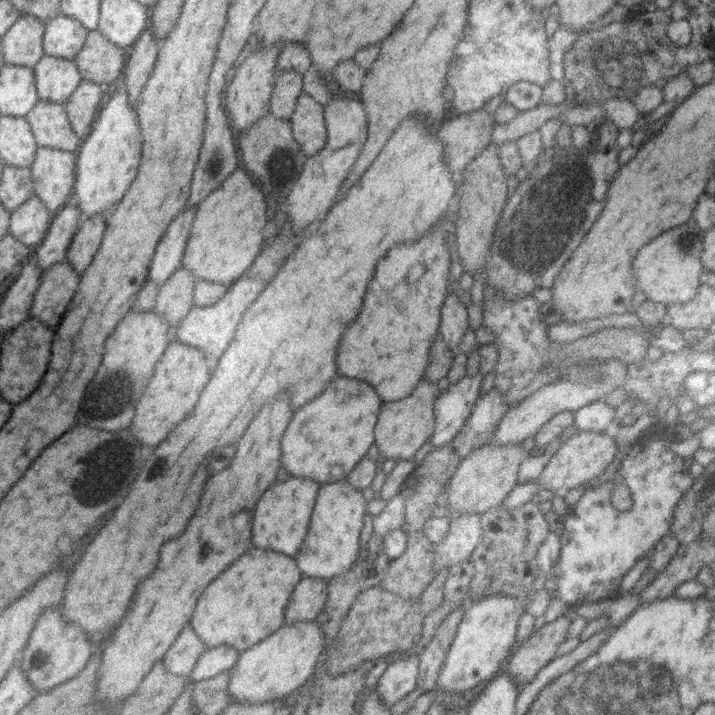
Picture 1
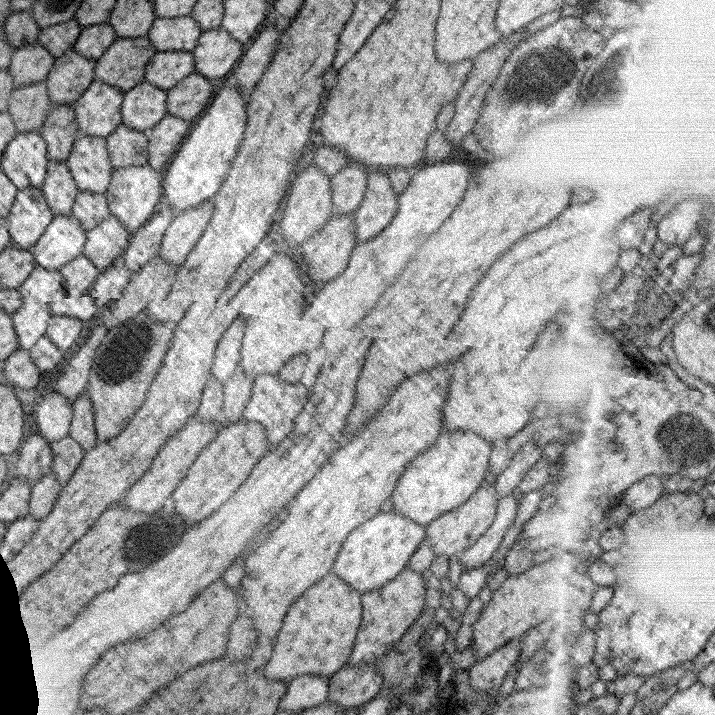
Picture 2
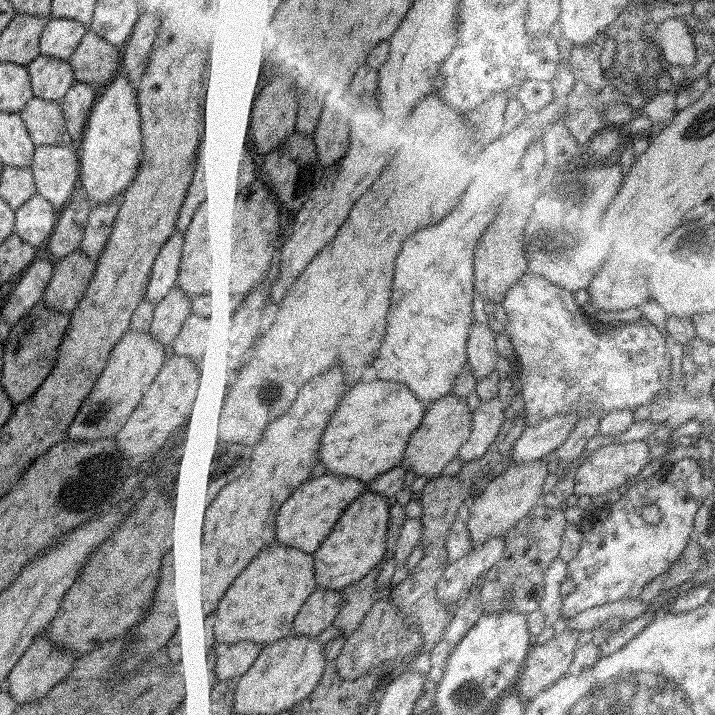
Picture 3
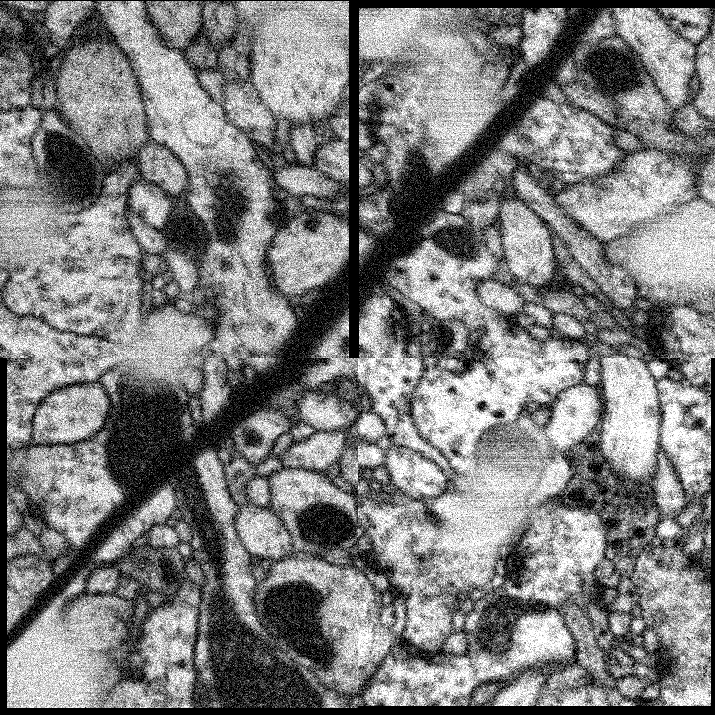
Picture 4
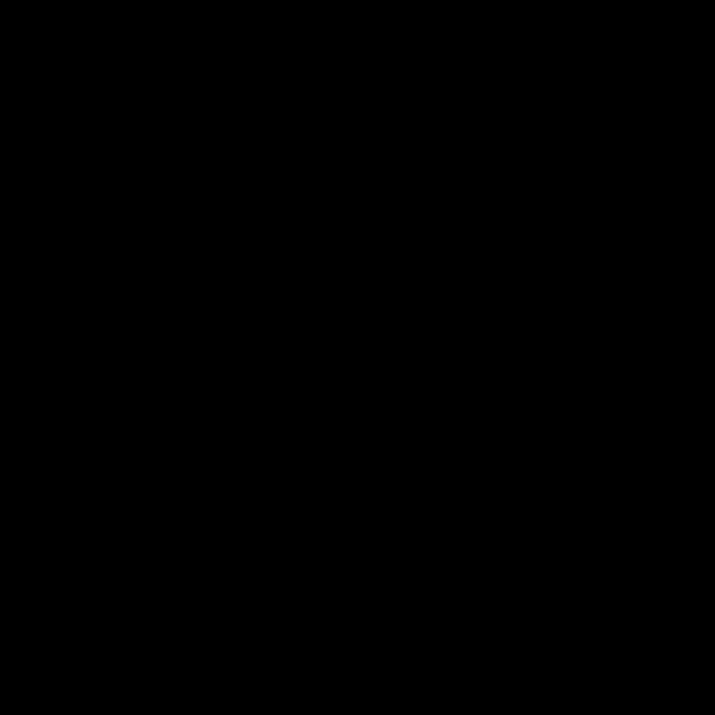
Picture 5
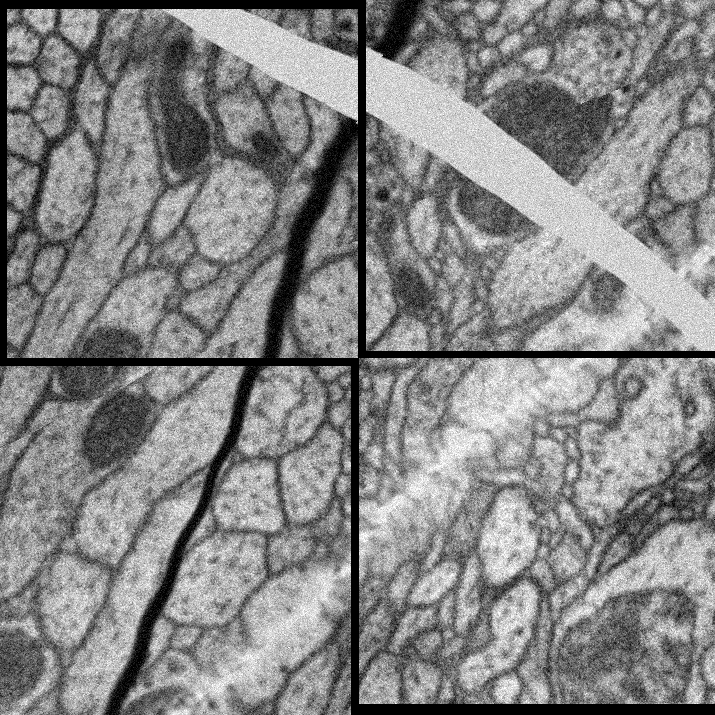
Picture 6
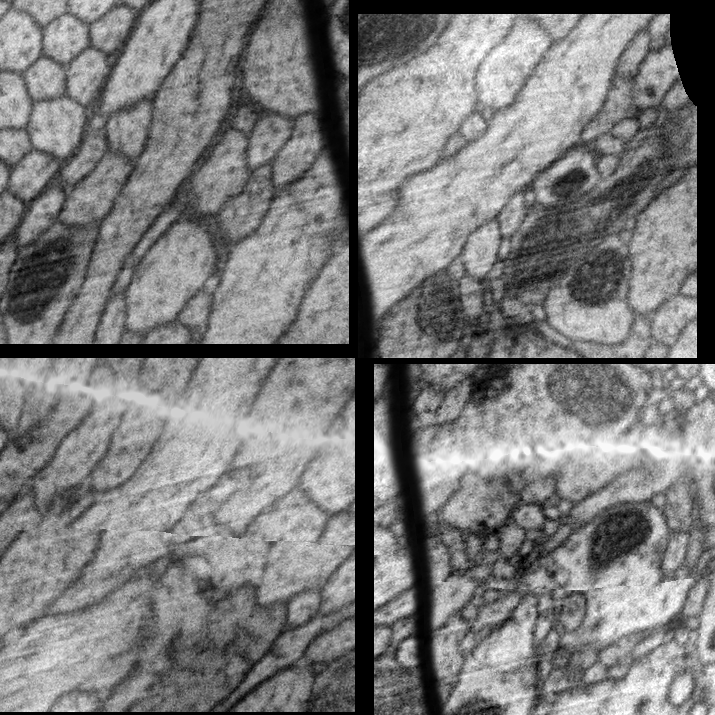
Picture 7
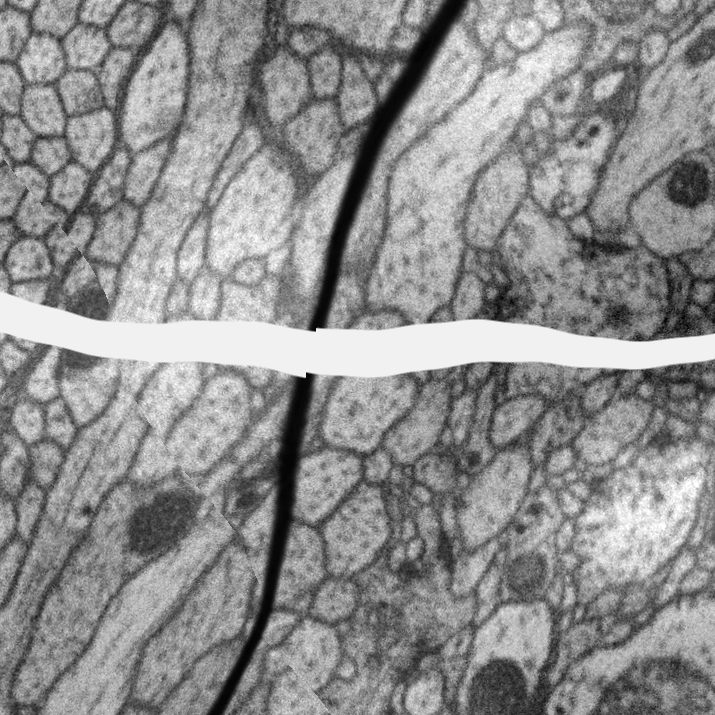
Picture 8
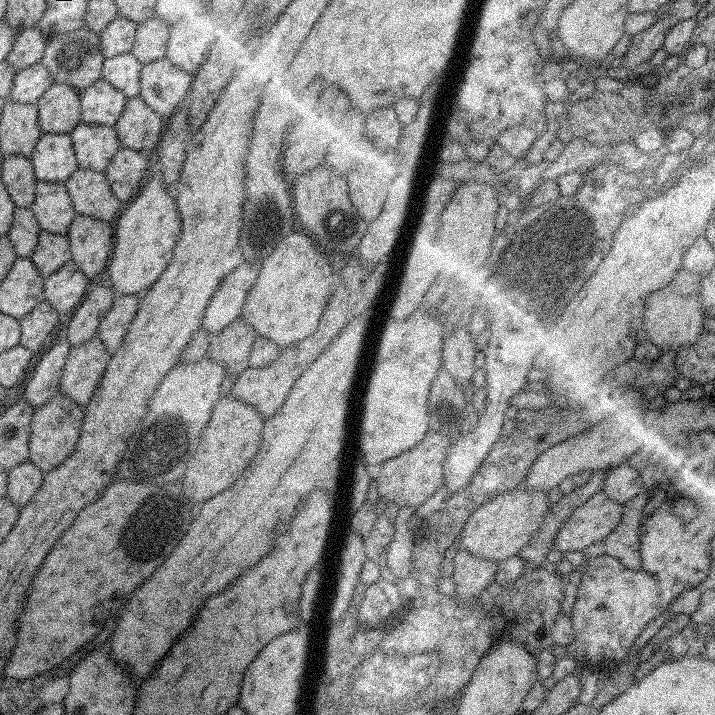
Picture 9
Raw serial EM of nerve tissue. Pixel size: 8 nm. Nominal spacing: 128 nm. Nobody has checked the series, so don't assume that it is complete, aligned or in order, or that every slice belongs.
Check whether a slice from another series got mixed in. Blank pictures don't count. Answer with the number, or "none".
4

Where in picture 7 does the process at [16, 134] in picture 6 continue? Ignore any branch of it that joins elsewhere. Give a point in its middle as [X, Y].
[46, 78]

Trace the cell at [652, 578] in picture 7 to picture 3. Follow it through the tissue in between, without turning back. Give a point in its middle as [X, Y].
[618, 556]

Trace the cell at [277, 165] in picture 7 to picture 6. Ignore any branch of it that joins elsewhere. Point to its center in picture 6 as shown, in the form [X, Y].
[287, 111]

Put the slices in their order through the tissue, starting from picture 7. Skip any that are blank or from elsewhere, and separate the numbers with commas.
7, 2, 8, 3, 1, 9, 6

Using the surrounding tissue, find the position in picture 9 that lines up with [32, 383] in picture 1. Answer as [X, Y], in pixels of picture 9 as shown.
[71, 445]

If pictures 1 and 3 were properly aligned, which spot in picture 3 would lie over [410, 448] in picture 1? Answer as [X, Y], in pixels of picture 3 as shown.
[446, 452]

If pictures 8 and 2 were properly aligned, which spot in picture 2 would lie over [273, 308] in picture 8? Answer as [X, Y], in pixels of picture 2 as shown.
[305, 400]

